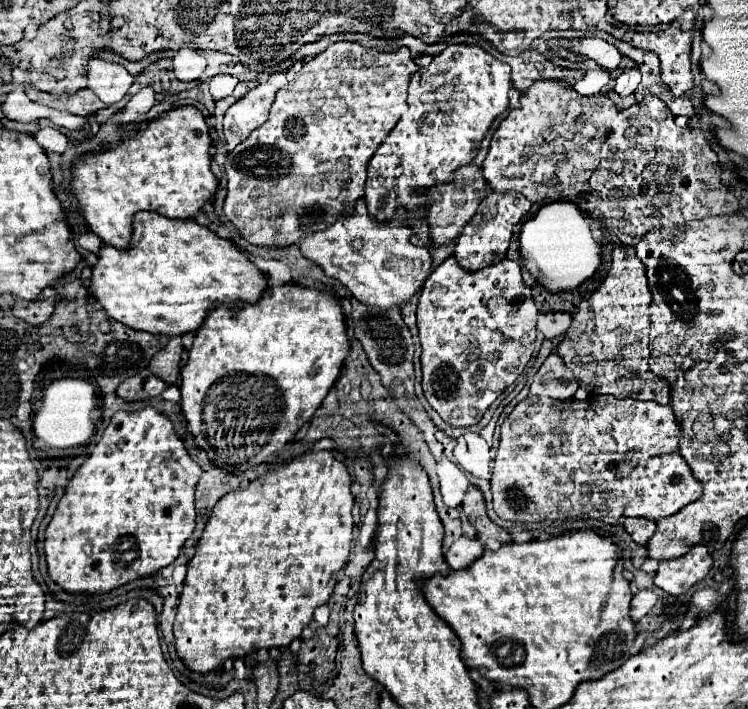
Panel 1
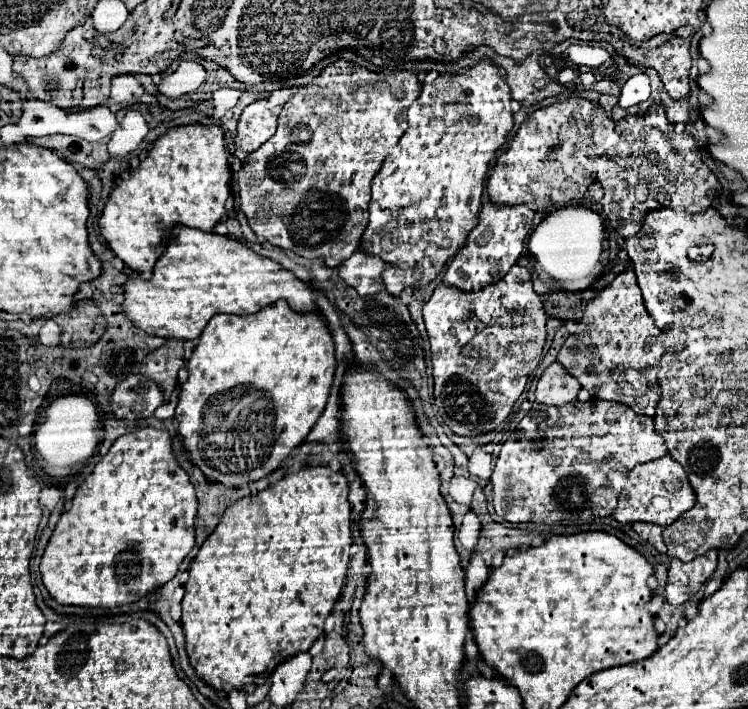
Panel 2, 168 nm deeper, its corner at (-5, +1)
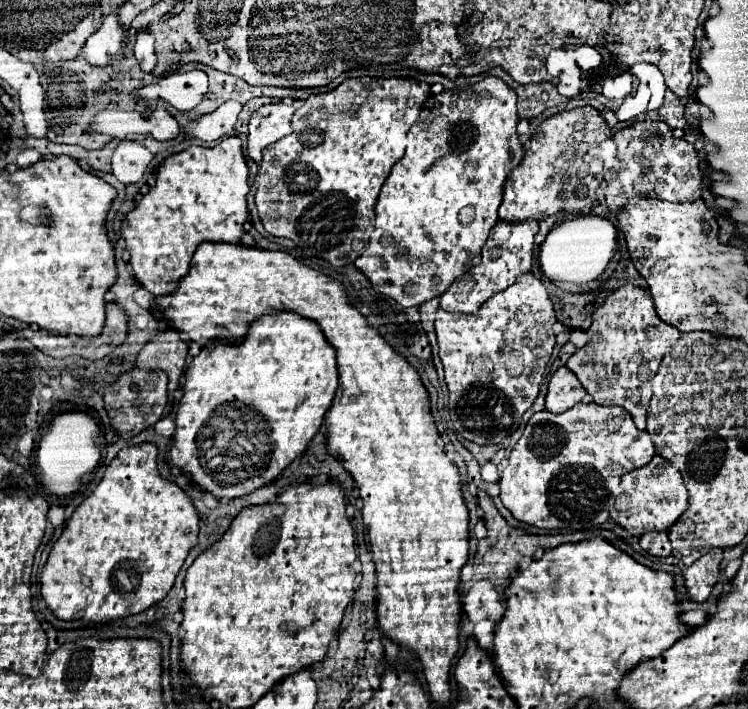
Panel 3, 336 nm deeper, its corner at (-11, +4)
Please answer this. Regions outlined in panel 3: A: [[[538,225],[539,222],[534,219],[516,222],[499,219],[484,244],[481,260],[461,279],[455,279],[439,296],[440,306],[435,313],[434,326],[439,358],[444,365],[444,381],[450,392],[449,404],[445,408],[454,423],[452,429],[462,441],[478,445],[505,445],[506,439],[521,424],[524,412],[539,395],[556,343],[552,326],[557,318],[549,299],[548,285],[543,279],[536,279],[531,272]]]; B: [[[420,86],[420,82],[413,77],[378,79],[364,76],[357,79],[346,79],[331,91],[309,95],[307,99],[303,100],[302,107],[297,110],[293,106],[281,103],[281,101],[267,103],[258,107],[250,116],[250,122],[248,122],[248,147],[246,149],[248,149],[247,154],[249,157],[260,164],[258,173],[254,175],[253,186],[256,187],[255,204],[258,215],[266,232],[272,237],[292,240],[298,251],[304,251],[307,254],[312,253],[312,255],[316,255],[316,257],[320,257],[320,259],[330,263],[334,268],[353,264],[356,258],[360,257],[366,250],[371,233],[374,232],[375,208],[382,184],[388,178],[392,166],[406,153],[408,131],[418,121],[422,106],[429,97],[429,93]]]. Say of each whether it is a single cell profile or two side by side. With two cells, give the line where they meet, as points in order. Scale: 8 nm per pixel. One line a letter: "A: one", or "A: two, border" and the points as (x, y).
A: two, border (530, 272), (523, 273), (511, 284), (496, 291), (476, 311), (455, 312), (440, 306)
B: two, border (295, 110), (290, 119), (292, 130), (286, 136), (271, 142), (261, 152), (259, 163)

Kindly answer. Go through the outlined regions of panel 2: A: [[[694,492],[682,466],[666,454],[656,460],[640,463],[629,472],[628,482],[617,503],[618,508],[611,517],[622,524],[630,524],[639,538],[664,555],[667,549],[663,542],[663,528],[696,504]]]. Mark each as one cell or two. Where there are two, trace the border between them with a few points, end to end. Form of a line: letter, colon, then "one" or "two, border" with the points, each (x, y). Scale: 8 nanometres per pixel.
A: two, border (631, 525), (636, 521), (650, 522), (656, 523), (662, 529)

